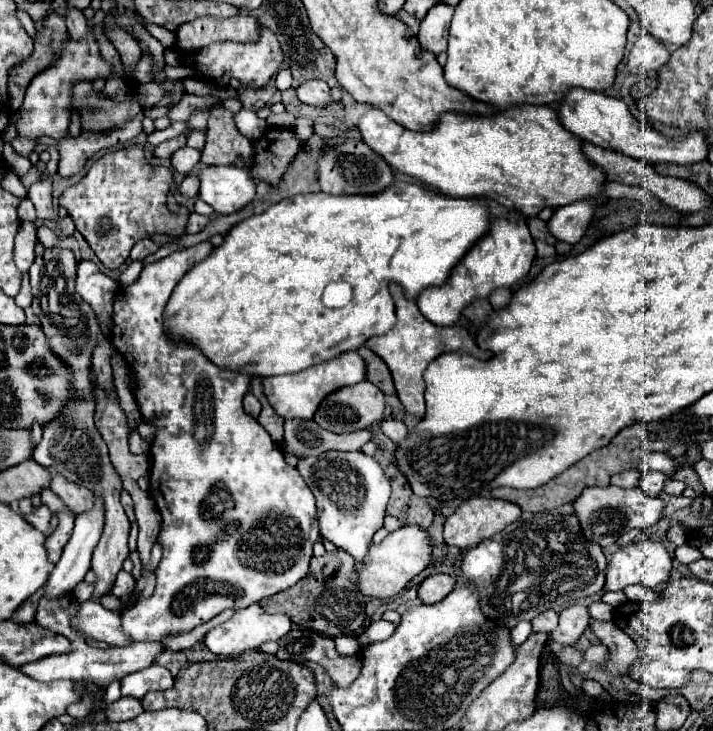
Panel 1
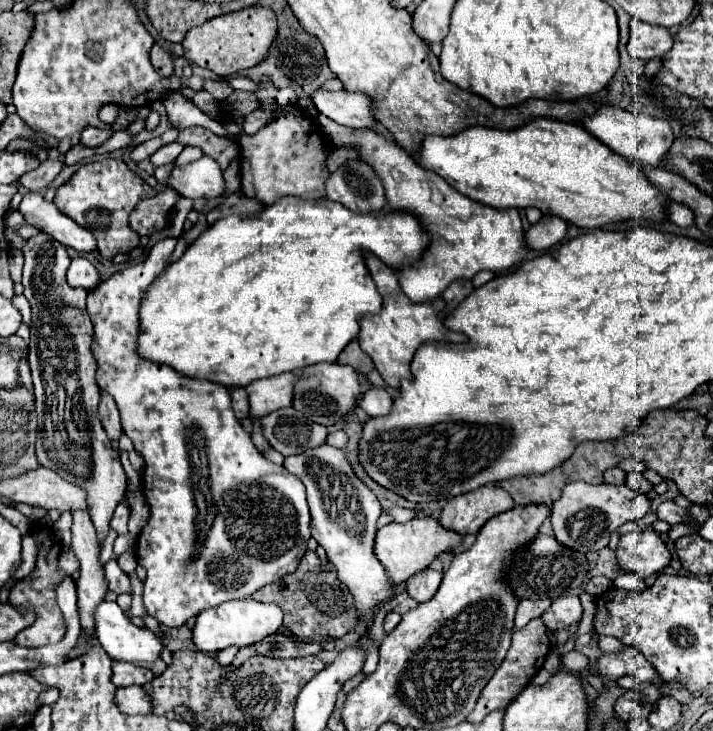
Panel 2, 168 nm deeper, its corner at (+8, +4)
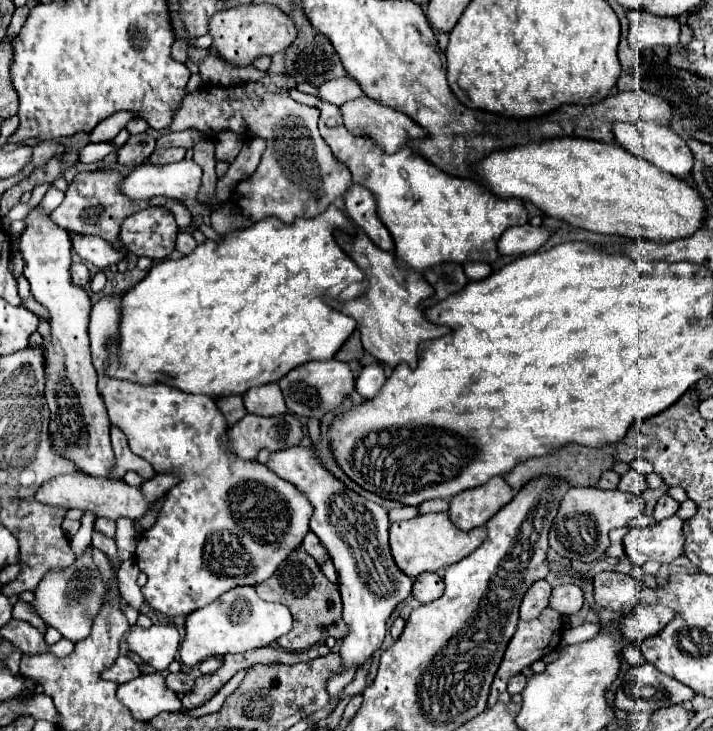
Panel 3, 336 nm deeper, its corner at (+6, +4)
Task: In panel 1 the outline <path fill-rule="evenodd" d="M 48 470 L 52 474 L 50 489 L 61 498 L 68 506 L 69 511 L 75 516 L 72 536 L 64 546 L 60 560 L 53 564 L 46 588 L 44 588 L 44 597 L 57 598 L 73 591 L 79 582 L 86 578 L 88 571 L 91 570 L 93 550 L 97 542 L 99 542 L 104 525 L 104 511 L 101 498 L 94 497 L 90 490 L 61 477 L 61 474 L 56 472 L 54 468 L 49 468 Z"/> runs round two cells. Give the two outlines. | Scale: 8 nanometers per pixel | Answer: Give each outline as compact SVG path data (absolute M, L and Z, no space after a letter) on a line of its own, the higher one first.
M54 468L48 470L52 474L50 489L61 498L74 516L94 509L94 494L90 493L90 490L84 489L77 483L69 482L66 478L61 477L61 474Z
M94 497L94 509L74 517L72 536L64 546L60 560L53 564L46 588L44 588L44 597L57 598L61 595L67 595L67 593L73 591L81 580L83 581L86 578L86 574L91 570L93 550L99 542L103 525L103 501L99 497Z

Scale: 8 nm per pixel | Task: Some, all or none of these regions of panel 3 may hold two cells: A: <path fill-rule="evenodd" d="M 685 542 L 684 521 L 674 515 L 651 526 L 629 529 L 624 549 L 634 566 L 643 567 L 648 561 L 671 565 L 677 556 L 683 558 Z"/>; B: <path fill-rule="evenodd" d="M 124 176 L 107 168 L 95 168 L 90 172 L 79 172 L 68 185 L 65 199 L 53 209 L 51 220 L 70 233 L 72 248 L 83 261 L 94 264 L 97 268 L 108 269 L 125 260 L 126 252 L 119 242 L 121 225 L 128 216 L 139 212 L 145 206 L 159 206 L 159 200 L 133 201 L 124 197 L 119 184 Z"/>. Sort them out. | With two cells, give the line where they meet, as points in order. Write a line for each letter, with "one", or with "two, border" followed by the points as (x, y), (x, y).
A: one
B: two, border (70, 233), (98, 235), (120, 248)

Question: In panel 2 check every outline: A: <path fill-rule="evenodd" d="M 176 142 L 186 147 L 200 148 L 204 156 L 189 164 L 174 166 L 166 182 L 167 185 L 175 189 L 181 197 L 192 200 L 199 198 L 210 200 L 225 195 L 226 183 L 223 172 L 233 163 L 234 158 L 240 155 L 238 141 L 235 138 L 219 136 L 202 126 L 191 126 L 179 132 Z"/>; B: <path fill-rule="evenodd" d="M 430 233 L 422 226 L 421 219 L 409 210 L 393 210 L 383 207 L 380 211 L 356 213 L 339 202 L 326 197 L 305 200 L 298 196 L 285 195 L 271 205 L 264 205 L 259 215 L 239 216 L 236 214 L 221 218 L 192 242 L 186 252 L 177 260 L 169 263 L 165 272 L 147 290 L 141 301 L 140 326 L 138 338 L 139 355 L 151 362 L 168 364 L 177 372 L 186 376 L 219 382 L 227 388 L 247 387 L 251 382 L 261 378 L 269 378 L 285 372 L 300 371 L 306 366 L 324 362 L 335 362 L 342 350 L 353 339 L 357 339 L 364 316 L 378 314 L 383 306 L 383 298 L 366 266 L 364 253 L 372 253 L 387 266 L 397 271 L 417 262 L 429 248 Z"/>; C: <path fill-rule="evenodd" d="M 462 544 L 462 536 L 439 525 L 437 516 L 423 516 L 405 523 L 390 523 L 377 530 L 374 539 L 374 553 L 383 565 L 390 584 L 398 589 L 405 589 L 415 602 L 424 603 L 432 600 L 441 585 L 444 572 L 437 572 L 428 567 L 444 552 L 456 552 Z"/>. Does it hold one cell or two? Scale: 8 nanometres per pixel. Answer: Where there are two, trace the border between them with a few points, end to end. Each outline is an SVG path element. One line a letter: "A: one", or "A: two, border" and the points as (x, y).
A: two, border (204, 155), (211, 157), (223, 170)
B: one
C: two, border (427, 566), (425, 569), (414, 574), (403, 587)

